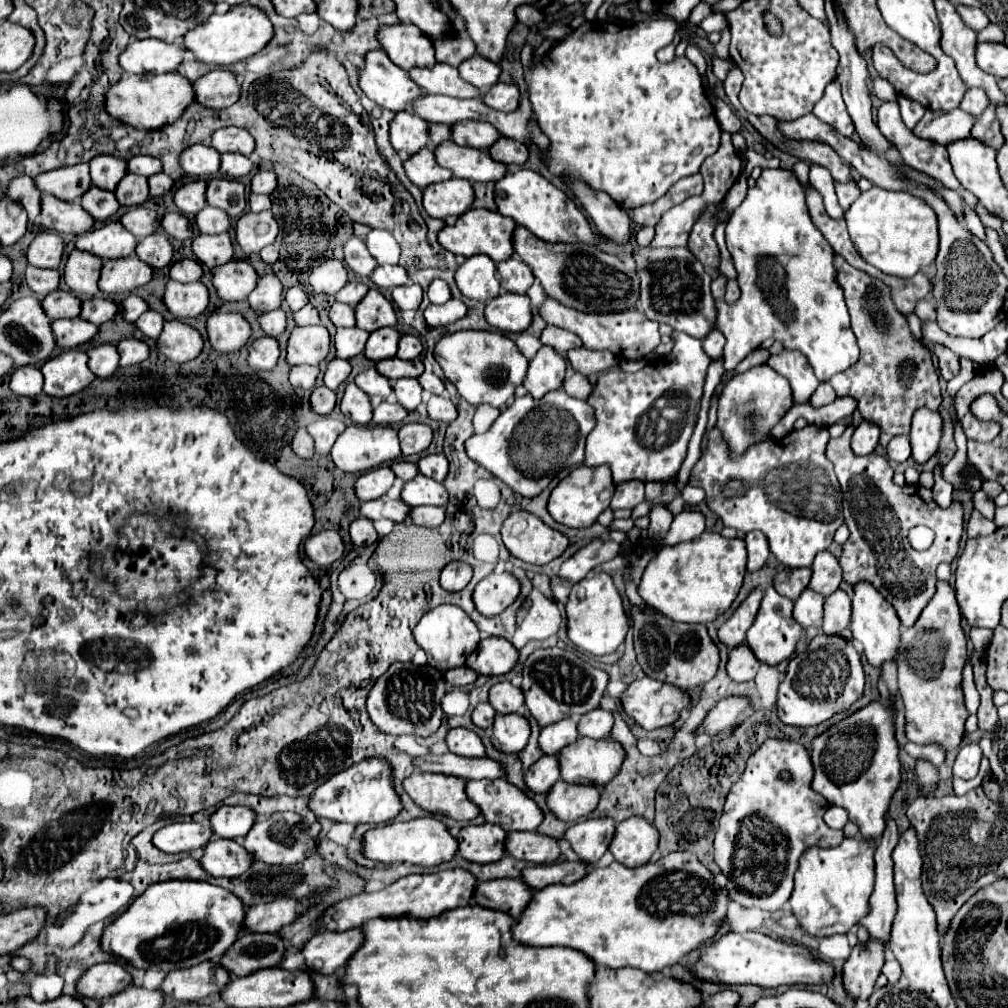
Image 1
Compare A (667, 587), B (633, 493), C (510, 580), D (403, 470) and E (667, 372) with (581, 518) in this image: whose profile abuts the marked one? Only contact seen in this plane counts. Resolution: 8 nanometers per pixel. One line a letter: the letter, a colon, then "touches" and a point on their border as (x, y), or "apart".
A: apart
B: touches (612, 496)
C: apart
D: apart
E: touches (607, 465)

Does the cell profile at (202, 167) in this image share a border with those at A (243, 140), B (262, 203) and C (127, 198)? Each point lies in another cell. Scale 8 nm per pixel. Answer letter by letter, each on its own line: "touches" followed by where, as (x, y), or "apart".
A: touches (215, 148)
B: apart
C: apart

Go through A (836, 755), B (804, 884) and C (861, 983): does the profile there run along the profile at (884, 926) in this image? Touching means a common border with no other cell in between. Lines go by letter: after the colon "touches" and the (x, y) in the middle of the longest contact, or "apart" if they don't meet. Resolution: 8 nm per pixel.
A: touches (884, 827)
B: touches (873, 883)
C: touches (879, 939)

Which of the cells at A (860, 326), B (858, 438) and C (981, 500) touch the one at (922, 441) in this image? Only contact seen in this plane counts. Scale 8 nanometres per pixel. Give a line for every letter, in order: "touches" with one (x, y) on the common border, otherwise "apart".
A: touches (917, 410)
B: apart
C: apart

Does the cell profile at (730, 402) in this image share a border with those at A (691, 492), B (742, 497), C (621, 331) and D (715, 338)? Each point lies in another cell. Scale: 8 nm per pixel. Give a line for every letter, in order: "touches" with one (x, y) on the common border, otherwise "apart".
A: apart
B: touches (727, 446)
C: apart
D: apart

